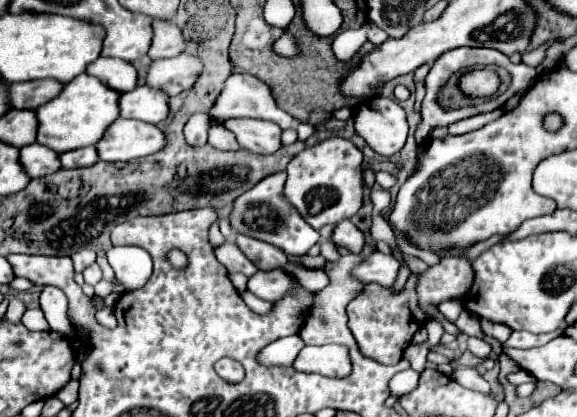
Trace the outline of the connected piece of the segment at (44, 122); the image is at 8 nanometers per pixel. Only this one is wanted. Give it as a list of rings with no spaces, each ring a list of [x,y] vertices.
[[[79,74],[77,78],[67,82],[53,100],[41,104],[35,110],[39,122],[37,142],[55,152],[95,144],[103,136],[105,128],[119,116],[117,100],[119,100],[119,92],[107,88],[105,84],[101,84],[97,78],[89,74]]]

